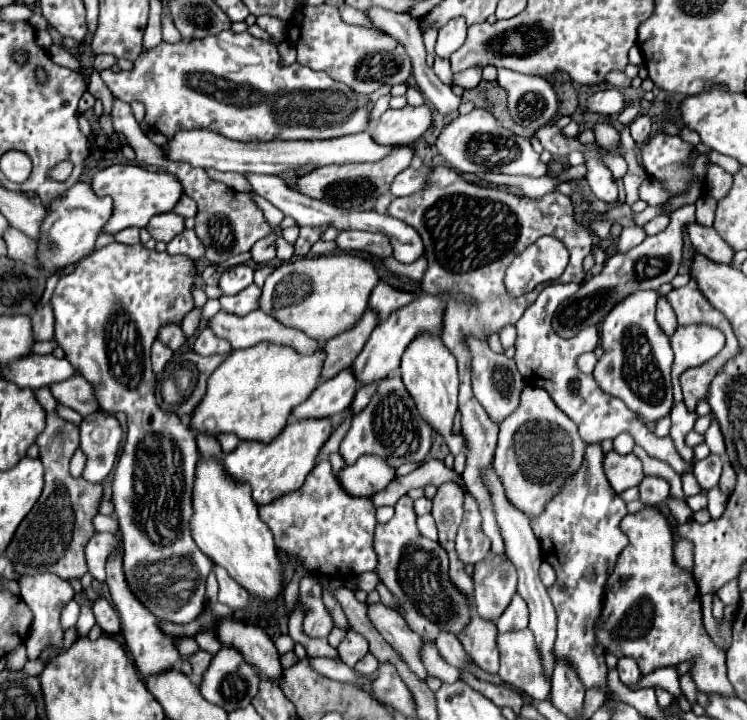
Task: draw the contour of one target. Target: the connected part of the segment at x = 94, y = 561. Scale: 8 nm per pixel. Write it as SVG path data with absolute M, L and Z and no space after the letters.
M100 532L96 534L96 538L92 538L92 542L88 542L86 546L86 560L88 560L88 570L92 572L92 576L98 582L106 580L106 562L110 558L110 554L116 550L116 536L108 534L108 532Z

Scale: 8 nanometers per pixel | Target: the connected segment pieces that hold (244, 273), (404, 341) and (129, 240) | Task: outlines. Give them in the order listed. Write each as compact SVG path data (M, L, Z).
M246 264L228 268L226 272L222 272L222 278L220 278L222 292L224 294L238 294L238 292L242 292L244 288L248 288L252 284L252 274L254 274L254 270L250 266L246 266Z
M420 294L418 298L414 298L410 304L402 306L400 310L392 312L384 322L380 322L370 338L366 340L362 352L356 356L356 360L352 362L350 370L354 374L354 378L358 380L360 386L378 382L382 378L388 378L394 370L400 368L400 358L406 350L406 346L420 334L420 332L432 332L438 334L442 328L442 320L444 320L444 302L440 302L436 296L432 294Z
M126 228L114 236L120 244L140 244L140 228Z

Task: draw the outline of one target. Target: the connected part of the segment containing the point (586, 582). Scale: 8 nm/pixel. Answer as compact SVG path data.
M588 444L582 466L546 504L542 514L532 518L532 530L540 540L542 558L556 572L556 584L548 588L548 596L558 614L554 658L566 660L585 689L592 686L606 688L608 666L604 662L602 646L596 644L596 620L602 614L606 580L612 574L620 552L628 546L628 538L620 530L620 520L628 514L626 502L612 490L602 462L602 446Z

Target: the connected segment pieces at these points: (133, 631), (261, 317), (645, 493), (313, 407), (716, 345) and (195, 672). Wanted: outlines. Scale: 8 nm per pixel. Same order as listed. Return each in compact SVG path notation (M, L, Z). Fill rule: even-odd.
M114 554L108 562L108 586L110 586L110 596L116 604L116 610L120 614L122 620L122 634L126 640L126 646L134 658L134 664L140 672L142 678L150 676L150 674L160 674L164 670L176 668L180 662L180 654L176 650L176 646L172 644L172 638L166 636L160 628L158 628L158 620L152 618L152 614L148 614L148 610L144 610L144 606L140 606L140 602L136 602L136 598L132 598L132 592L128 590L126 582L124 582L124 572L122 572L122 554Z
M254 310L246 316L234 316L234 314L228 314L228 312L218 312L212 320L210 320L210 328L214 330L216 336L228 340L232 344L232 348L248 348L248 346L254 346L258 342L272 342L272 344L286 344L286 346L292 346L296 352L304 354L304 356L310 356L314 354L316 350L320 350L320 342L306 336L302 330L296 330L296 328L288 328L280 322L276 322L272 316L264 314L262 310Z
M646 476L640 484L640 500L646 504L660 504L668 498L670 484L666 478L660 476Z
M344 370L338 376L318 384L308 400L292 410L292 418L334 418L336 414L348 410L356 388L356 382L352 382L352 376L348 374L348 370Z
M678 326L670 336L674 350L672 386L674 402L682 402L680 376L692 366L699 366L716 356L724 348L724 334L714 326Z
M200 650L196 656L192 656L192 658L188 658L188 660L190 660L190 664L192 664L192 676L194 676L194 680L196 680L196 682L202 682L202 674L206 672L206 668L208 668L208 664L210 664L212 654Z

